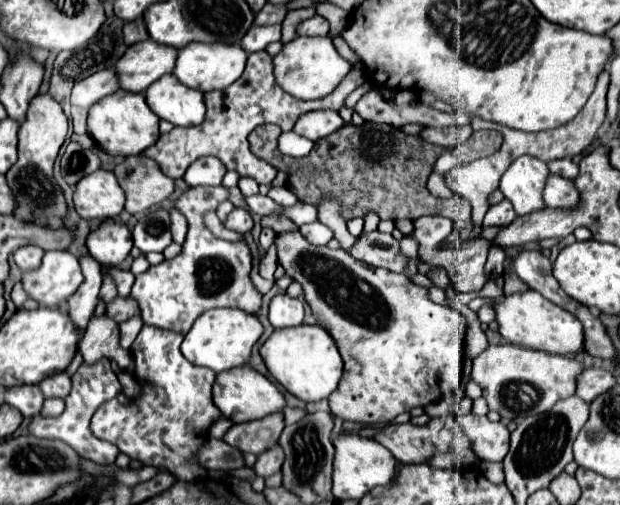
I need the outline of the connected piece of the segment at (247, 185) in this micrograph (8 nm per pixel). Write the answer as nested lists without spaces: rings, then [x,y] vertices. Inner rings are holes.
[[[240,177],[238,187],[240,187],[242,195],[256,195],[258,193],[258,183],[252,177]]]

